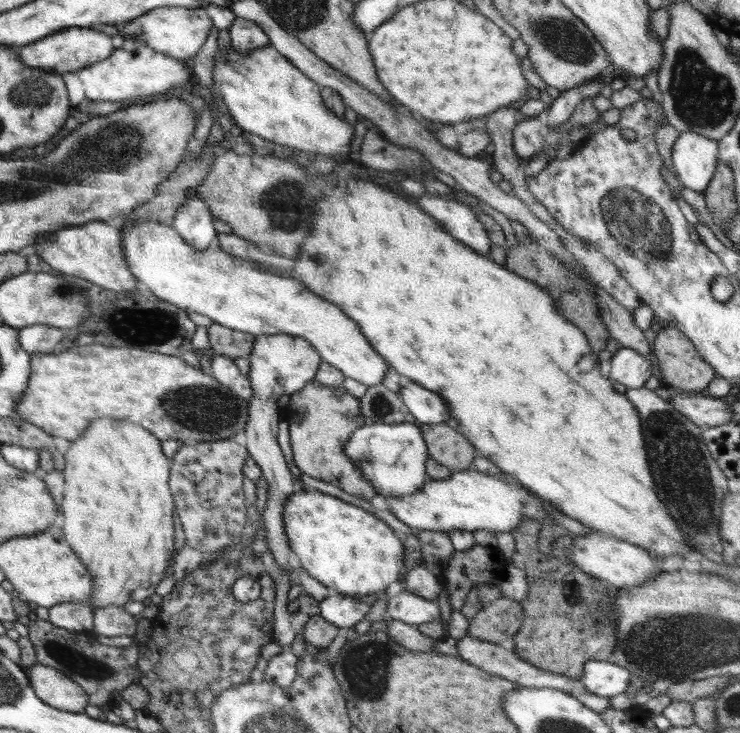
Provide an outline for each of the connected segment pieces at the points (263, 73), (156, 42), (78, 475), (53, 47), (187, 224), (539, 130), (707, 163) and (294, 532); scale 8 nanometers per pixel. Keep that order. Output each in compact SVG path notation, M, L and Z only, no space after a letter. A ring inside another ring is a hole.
M271 45L252 50L250 54L240 54L240 52L234 52L232 48L230 50L218 49L214 59L211 87L214 87L216 93L220 93L229 115L238 124L239 129L289 148L324 154L326 157L332 157L334 154L349 156L350 142L354 138L354 125L331 112L324 105L321 86L310 80Z
M167 7L150 10L150 13L117 26L125 40L133 40L138 46L148 46L172 58L189 62L194 58L210 36L213 24L210 15L202 8L188 9Z
M100 418L98 422L94 422L90 426L90 430L86 430L86 434L82 438L78 438L71 444L68 452L63 456L65 470L62 474L66 482L64 482L64 502L62 502L62 516L64 516L62 530L66 530L66 538L70 538L70 546L74 546L74 550L78 550L78 558L89 568L94 579L94 588L98 588L98 590L92 591L94 592L94 598L91 598L93 607L94 609L106 608L106 606L124 607L124 604L128 604L128 602L143 602L155 593L161 580L165 578L164 572L172 560L174 551L175 502L169 488L171 460L162 453L161 442L158 442L158 438L154 438L148 430L144 430L142 426L134 426L132 422L122 422L122 420L112 420L112 418Z
M96 28L65 29L51 37L42 38L19 48L19 55L26 66L38 68L42 71L64 74L64 72L76 72L86 66L104 61L114 52L111 37Z
M190 187L186 195L186 200L176 210L172 226L188 247L196 251L207 250L218 234L213 225L214 216L198 196L196 187Z
M536 117L520 120L512 129L512 146L516 156L525 162L539 155L549 131L548 124L543 124Z
M680 132L672 147L672 164L679 182L690 190L704 194L716 172L718 141L694 132Z
M307 489L301 490L298 493L292 494L290 499L284 502L285 510L283 511L283 520L285 523L286 537L288 537L288 542L290 543L290 549L295 556L295 563L297 563L300 567L303 568L312 578L315 578L316 581L319 581L330 589L331 592L335 594L342 595L350 595L354 596L357 594L360 595L373 595L383 596L384 592L388 589L390 584L396 581L400 581L403 572L407 570L407 566L404 562L404 543L396 537L394 534L394 530L390 528L383 520L379 520L375 514L370 512L366 512L362 508L358 508L358 506L353 505L352 503L348 503L344 500L340 500L338 498L323 494L317 490Z

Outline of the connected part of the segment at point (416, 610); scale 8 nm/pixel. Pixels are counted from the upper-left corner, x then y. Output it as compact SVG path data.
M402 592L394 598L385 599L386 616L408 624L442 621L438 602L430 601L410 592Z

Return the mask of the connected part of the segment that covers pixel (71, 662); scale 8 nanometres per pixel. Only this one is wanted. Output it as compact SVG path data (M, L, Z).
M39 618L31 621L27 627L27 637L36 651L37 663L51 666L70 680L74 680L88 695L90 705L99 707L109 704L112 706L114 691L120 693L142 678L142 672L135 665L139 655L139 647L136 644L128 647L114 647L100 643L98 649L94 651L91 644L98 642L98 639L92 640L83 631L69 631Z

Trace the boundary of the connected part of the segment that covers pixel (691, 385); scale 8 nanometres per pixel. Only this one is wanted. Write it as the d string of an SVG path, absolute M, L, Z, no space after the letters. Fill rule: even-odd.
M674 326L657 328L654 340L654 356L658 358L658 368L667 384L667 388L681 392L695 393L704 390L714 380L716 370L700 356L696 347L681 330Z

